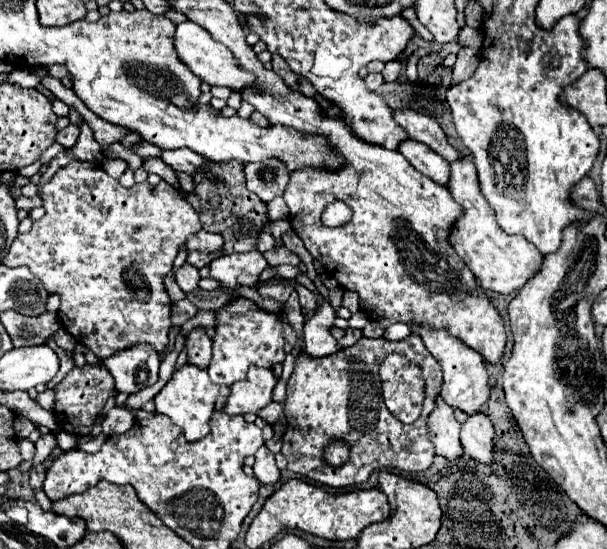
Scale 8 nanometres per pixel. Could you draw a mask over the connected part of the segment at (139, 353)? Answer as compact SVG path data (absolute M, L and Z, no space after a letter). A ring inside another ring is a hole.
M146 344L118 352L104 362L104 366L114 376L116 390L124 394L134 394L146 386L152 386L158 380L158 364L160 358ZM138 372L146 372L144 382L138 382Z

